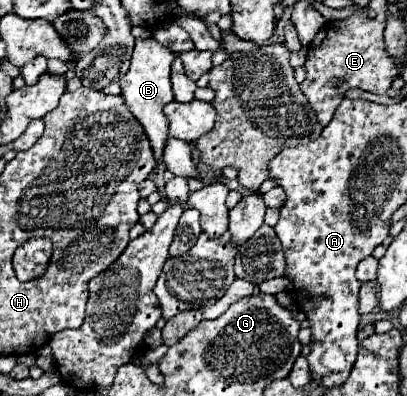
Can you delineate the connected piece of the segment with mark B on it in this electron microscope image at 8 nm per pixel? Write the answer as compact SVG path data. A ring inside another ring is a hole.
M137 38L135 50L131 56L131 68L121 80L121 96L125 98L127 108L135 114L135 118L147 130L147 136L151 140L157 160L163 156L163 146L169 138L167 134L169 122L163 112L163 106L173 100L173 90L171 90L171 80L169 80L173 60L175 60L175 54L169 48L161 46L155 38Z

